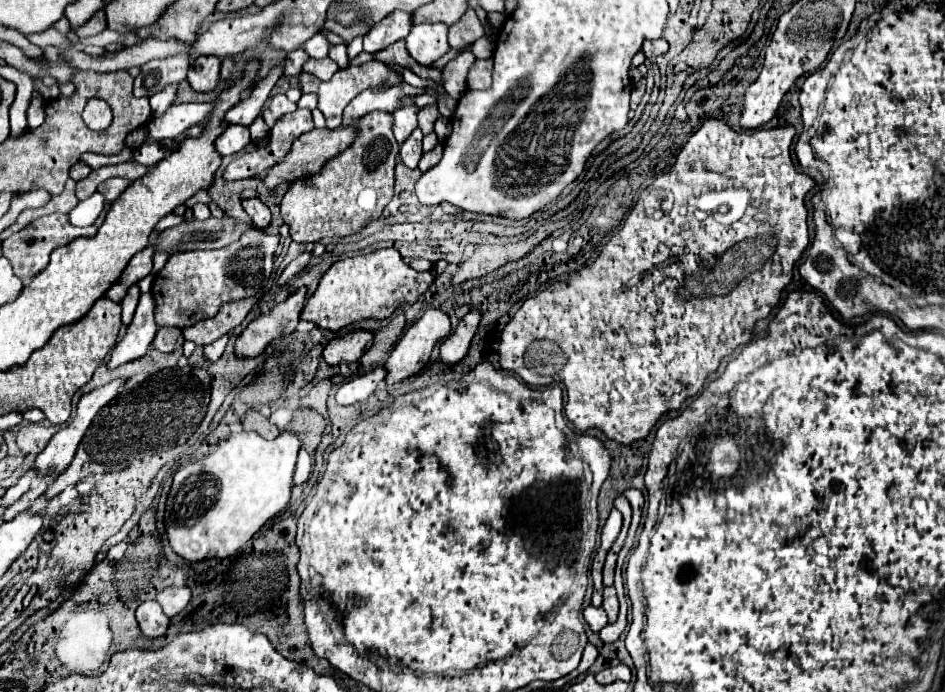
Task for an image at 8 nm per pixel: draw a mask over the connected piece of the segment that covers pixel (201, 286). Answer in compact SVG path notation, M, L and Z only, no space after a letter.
M252 228L240 236L238 242L220 248L220 250L188 250L188 252L176 252L170 256L168 264L156 274L154 286L152 286L152 296L156 302L154 314L156 314L156 324L158 326L176 326L180 330L194 326L200 320L212 318L222 304L226 302L236 302L242 298L256 296L266 282L270 280L272 274L272 258L274 250L278 248L278 236L264 234L258 228Z

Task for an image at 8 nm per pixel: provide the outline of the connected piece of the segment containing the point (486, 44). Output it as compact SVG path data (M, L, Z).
M482 37L474 42L470 51L477 59L488 59L493 56L494 45L488 38Z

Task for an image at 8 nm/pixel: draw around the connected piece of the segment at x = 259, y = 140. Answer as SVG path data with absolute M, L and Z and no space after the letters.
M257 117L256 120L249 126L251 141L258 146L265 146L268 142L269 128L266 126L262 117Z

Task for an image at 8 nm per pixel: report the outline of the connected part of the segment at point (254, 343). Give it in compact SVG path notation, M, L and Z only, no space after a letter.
M300 288L292 292L284 302L276 304L268 314L260 314L258 318L254 318L238 336L234 354L238 358L256 358L272 340L292 334L298 326L304 300L306 288Z

